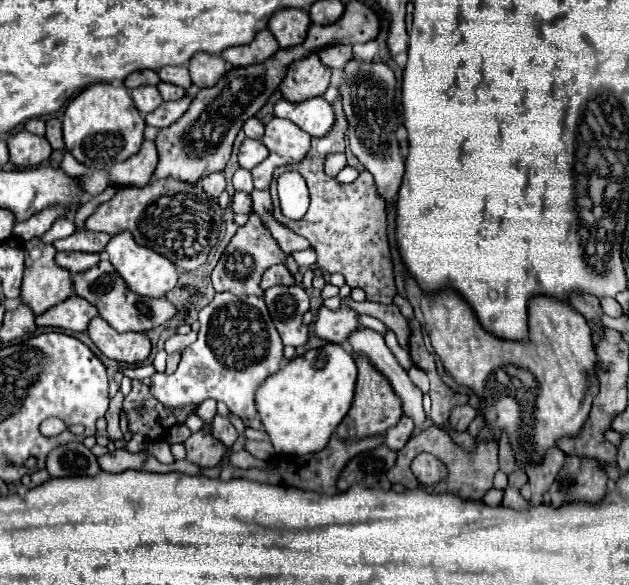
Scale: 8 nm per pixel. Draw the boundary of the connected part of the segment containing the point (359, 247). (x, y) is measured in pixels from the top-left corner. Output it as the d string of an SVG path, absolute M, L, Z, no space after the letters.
M335 100L331 106L335 112L335 124L329 130L329 134L325 134L321 138L311 138L309 154L299 164L285 166L287 170L297 170L307 180L309 190L313 190L311 206L309 206L307 214L301 220L289 220L281 214L279 202L277 202L277 180L273 178L271 180L273 216L277 222L287 226L289 230L293 230L299 236L309 240L311 247L317 252L317 266L323 272L343 274L347 284L351 288L365 290L367 300L369 300L369 302L367 300L355 302L351 297L347 297L342 299L343 303L351 306L353 310L357 310L359 314L369 314L369 316L381 320L397 336L397 342L401 344L401 348L407 348L407 344L409 344L407 320L399 312L399 308L395 304L391 304L397 294L397 286L395 286L395 278L393 278L391 248L389 248L389 240L387 240L387 214L385 214L385 202L381 202L381 198L377 196L377 192L373 188L373 176L369 172L361 172L353 184L337 184L335 178L329 178L323 172L325 156L331 152L345 150L347 122L345 122L345 116L341 110L341 102Z

